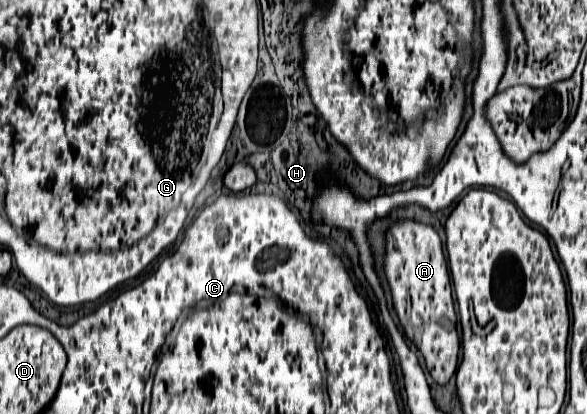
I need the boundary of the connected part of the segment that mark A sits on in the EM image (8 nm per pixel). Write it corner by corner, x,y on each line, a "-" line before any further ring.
417,221
395,223
387,233
385,275
391,287
395,311
407,337
425,355
431,377
439,385
445,385
457,371
461,341
457,331
457,313
453,307
451,277
437,231

